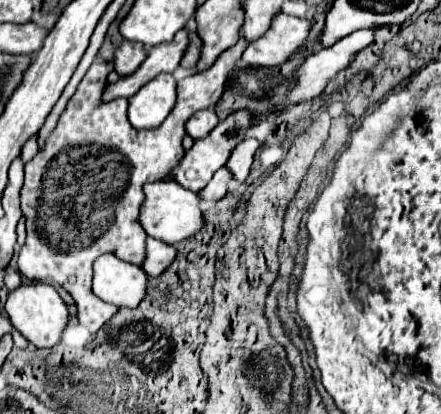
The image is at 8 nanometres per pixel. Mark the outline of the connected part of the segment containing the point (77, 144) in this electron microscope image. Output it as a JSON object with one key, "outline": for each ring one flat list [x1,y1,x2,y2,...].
{"outline":[[240,34,240,42,202,72,180,80,178,102,162,126,152,130,136,130,128,122,128,98,100,102,112,62,96,60,76,94,70,98,56,130,50,134,44,150,26,164,26,182,22,186,22,210,26,216,28,238,18,256,22,276,30,280,50,280,72,294,78,304,78,318,90,332,98,332,118,308,102,302,92,292,92,264,104,252,116,252,120,258,142,264,146,254,146,238,140,226,140,202,144,202,142,186,170,178,176,162,184,158,182,140,186,122,202,108,214,108,222,98,228,78,234,72,248,40]]}

